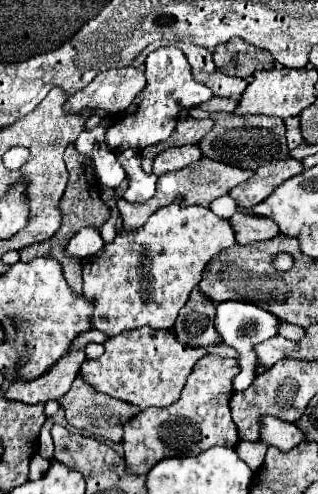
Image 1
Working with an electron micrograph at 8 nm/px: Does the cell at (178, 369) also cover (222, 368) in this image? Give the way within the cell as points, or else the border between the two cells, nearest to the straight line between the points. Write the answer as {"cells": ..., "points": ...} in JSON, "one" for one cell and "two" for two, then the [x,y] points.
{"cells":"two","points":[[141,410],[152,407],[168,407],[168,405],[175,403],[180,398],[188,375],[202,357],[214,354],[225,358],[235,358]]}

